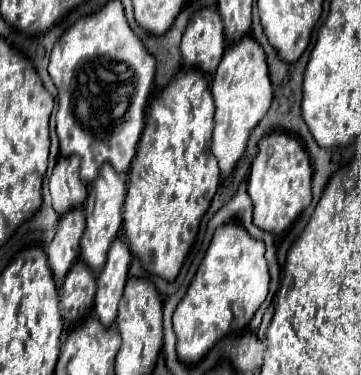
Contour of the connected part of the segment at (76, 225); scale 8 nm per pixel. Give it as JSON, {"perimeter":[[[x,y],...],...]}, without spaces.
{"perimeter":[[[73,208],[59,218],[57,232],[53,242],[47,246],[49,268],[57,280],[65,278],[65,272],[73,266],[73,260],[79,258],[79,240],[85,230],[83,208]]]}

